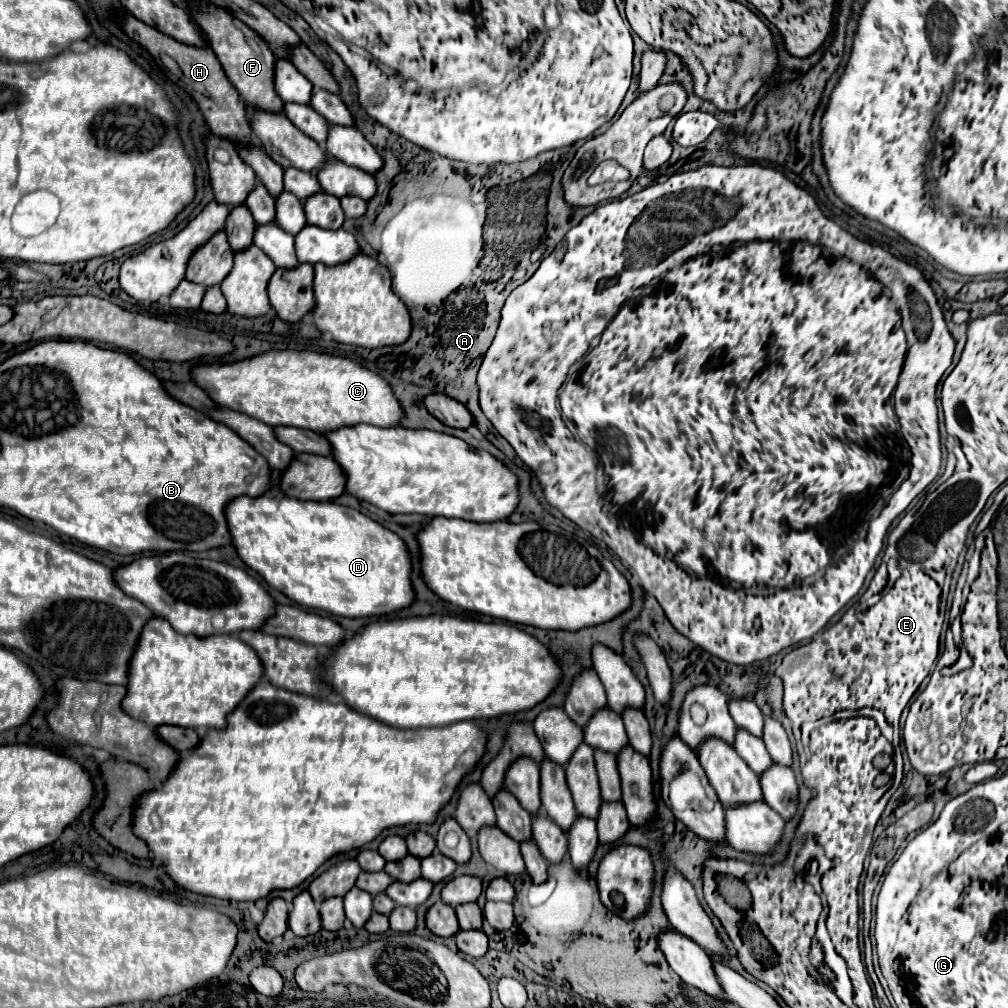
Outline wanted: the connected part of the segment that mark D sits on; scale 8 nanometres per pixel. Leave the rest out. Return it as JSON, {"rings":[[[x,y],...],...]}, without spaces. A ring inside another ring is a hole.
{"rings":[[[240,497],[226,507],[232,541],[242,561],[260,573],[268,585],[282,591],[302,607],[322,609],[340,617],[378,617],[414,603],[416,593],[412,587],[412,557],[406,543],[390,529],[370,519],[368,515],[342,507],[330,501],[300,501],[300,499],[274,499],[274,497]]]}

